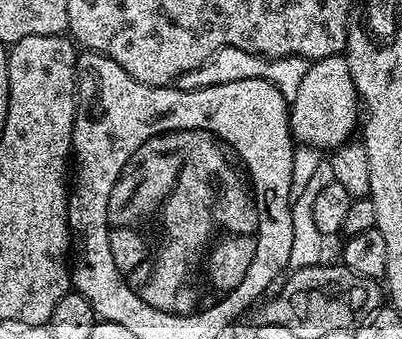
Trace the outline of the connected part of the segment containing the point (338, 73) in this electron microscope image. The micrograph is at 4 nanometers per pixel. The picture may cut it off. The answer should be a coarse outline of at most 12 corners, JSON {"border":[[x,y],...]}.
{"border":[[346,57],[312,61],[290,99],[296,143],[330,152],[356,133]]}

